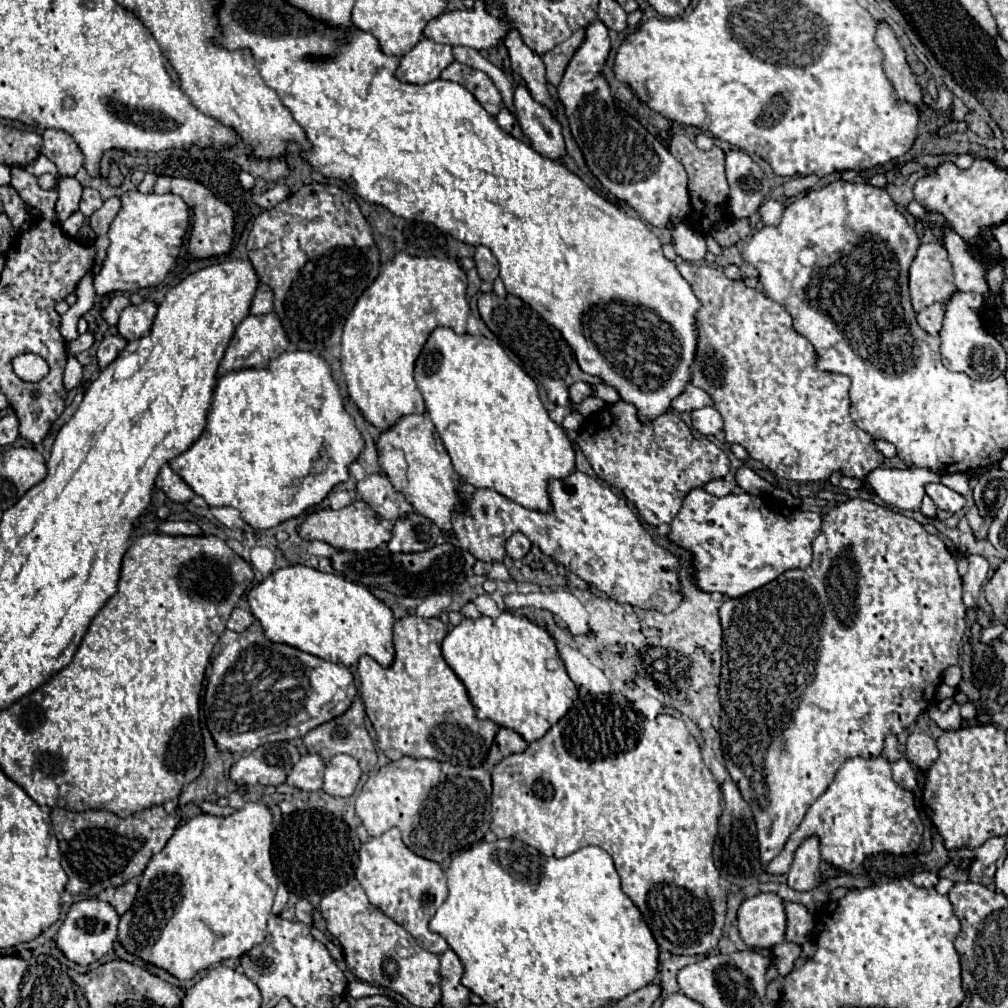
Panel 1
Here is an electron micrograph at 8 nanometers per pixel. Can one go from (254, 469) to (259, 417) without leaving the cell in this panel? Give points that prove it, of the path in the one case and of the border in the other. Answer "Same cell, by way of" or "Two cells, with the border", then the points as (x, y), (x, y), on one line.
Same cell, by way of (257, 443)

